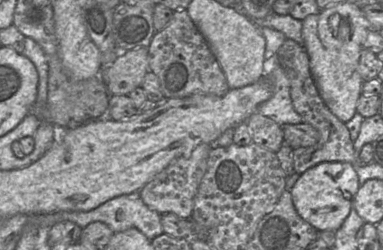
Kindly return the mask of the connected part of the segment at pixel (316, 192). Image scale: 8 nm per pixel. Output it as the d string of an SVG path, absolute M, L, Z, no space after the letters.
M322 162L302 173L291 195L298 214L318 231L337 231L350 213L360 188L354 165L348 162Z

